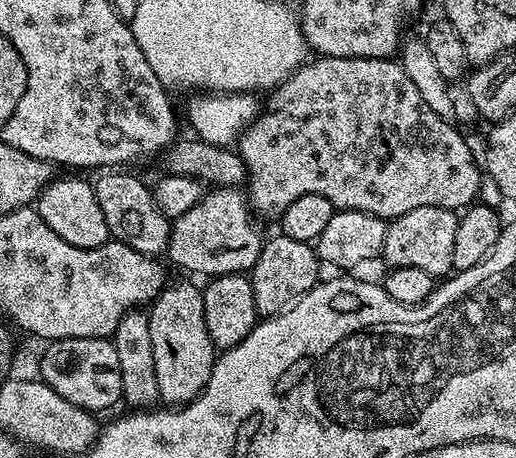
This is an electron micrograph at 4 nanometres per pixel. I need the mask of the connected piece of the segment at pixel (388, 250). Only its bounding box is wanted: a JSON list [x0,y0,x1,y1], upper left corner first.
[382,206,458,276]

